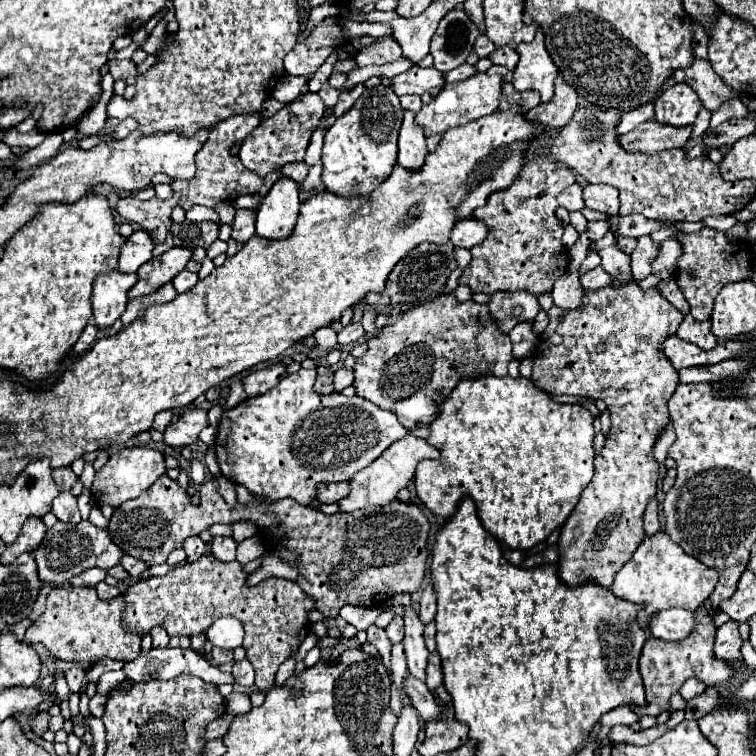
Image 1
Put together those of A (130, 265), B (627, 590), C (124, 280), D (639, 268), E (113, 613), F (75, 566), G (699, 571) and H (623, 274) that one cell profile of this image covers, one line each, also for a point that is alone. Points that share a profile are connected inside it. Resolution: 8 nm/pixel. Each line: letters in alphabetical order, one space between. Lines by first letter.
A
B G
C
D
E
F
H

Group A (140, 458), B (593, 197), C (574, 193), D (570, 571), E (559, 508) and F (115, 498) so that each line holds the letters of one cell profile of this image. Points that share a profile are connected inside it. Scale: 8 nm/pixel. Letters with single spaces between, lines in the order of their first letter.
A F
B
C
D
E

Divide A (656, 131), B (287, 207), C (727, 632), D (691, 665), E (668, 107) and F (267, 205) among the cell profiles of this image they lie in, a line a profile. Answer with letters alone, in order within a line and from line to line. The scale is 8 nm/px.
A
B F
C
D
E

